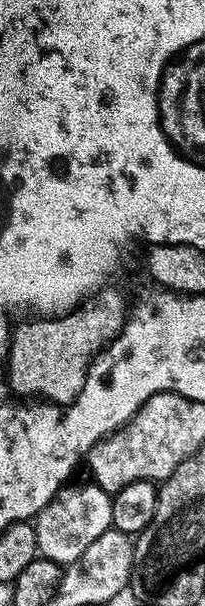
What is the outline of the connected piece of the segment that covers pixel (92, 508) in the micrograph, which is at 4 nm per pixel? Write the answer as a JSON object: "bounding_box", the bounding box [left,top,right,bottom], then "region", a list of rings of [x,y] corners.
{"bounding_box":[33,484,112,564],"region":[[[68,484],[57,491],[53,500],[49,500],[49,504],[45,504],[45,508],[41,508],[41,512],[33,519],[39,554],[51,562],[60,564],[77,560],[97,536],[112,529],[111,499],[112,495],[105,493],[100,486],[94,484],[88,486]]]}

